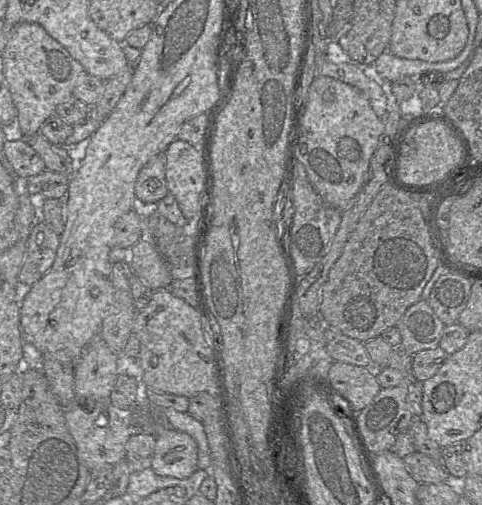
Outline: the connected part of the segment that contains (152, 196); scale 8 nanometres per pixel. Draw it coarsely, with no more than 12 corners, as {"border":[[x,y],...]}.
{"border":[[164,152],[139,175],[136,198],[157,205],[168,194]]}

